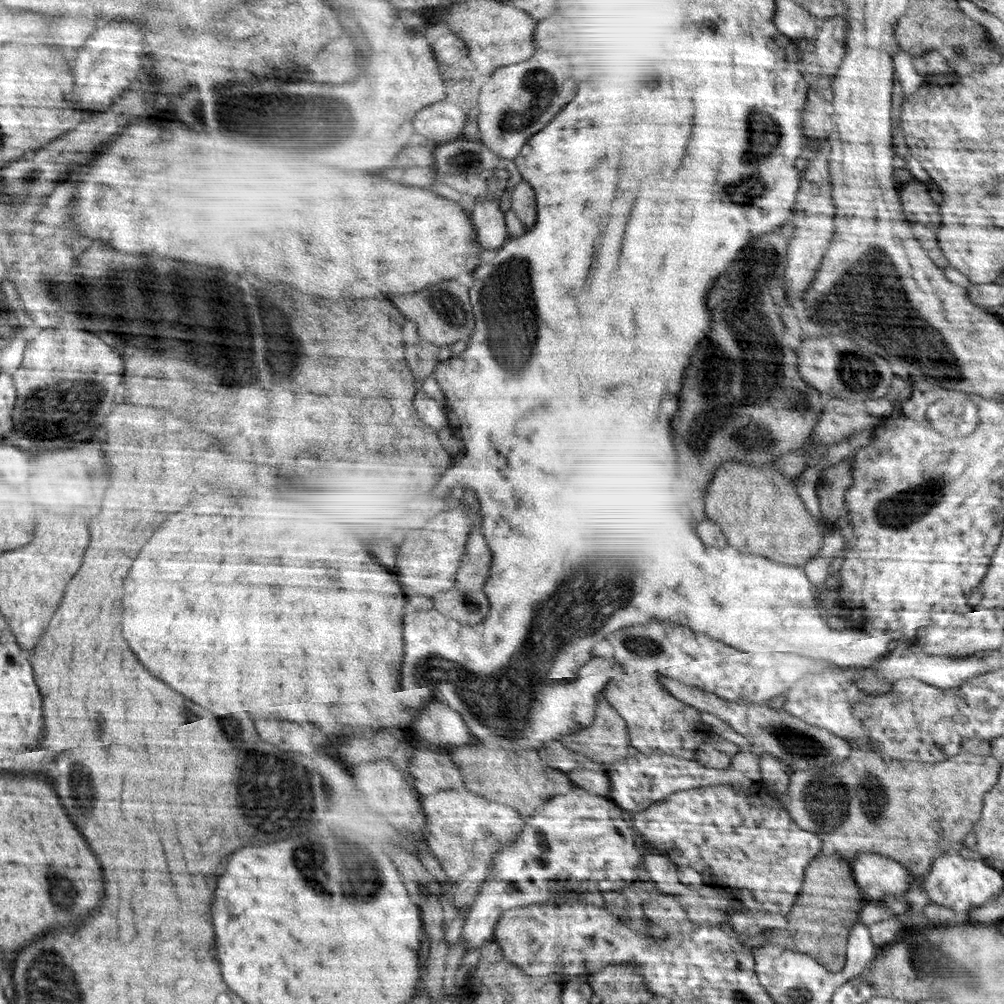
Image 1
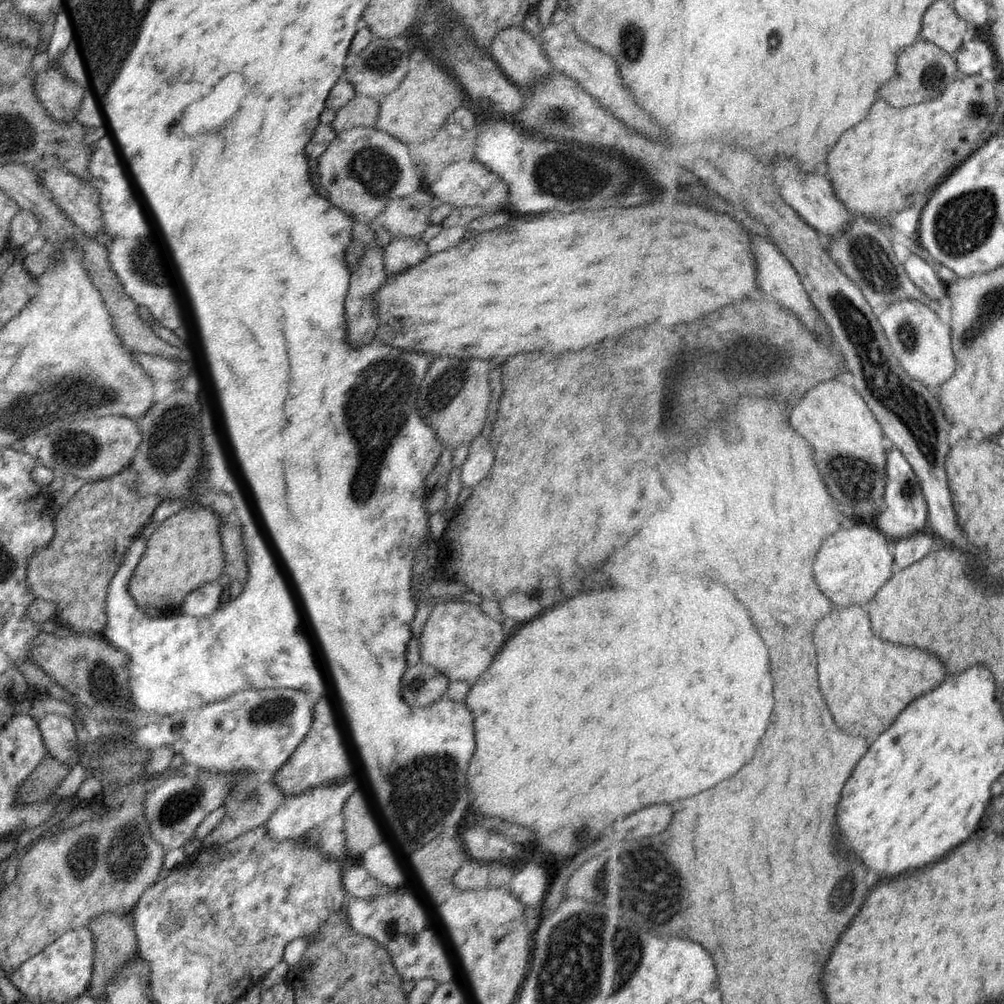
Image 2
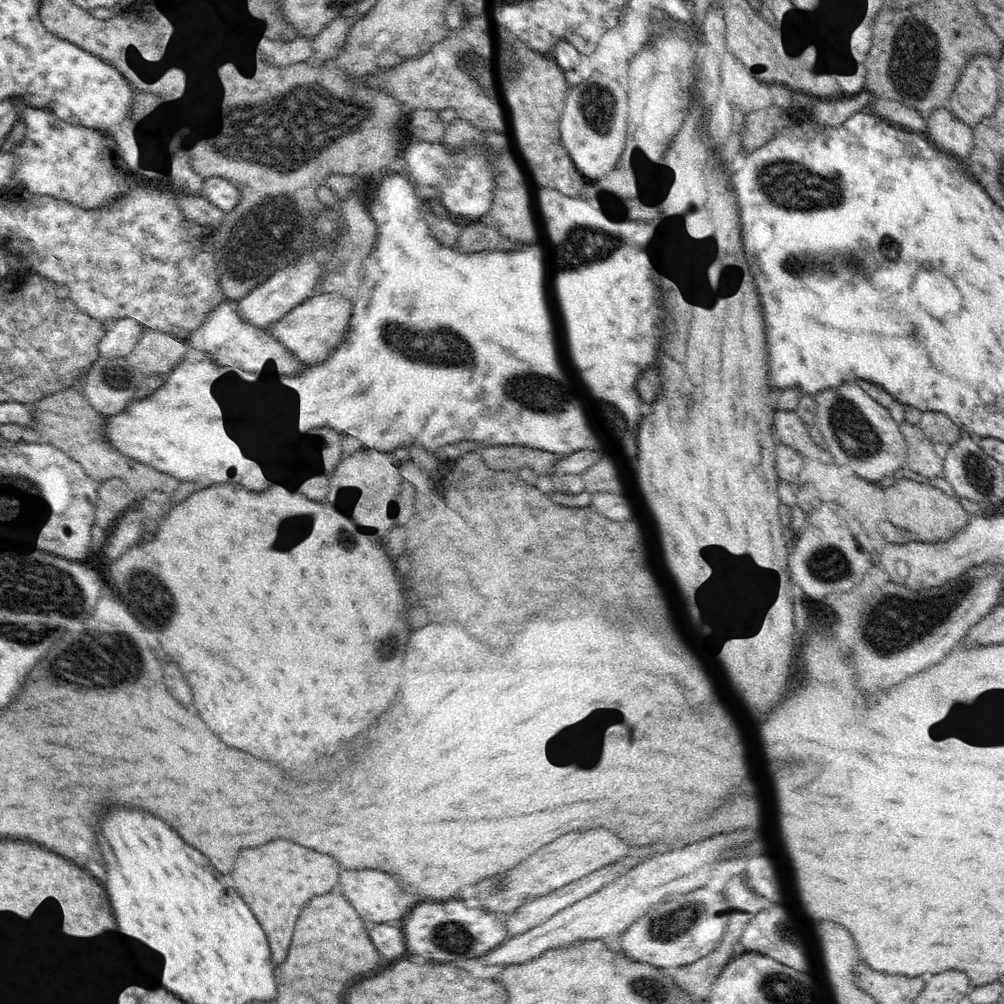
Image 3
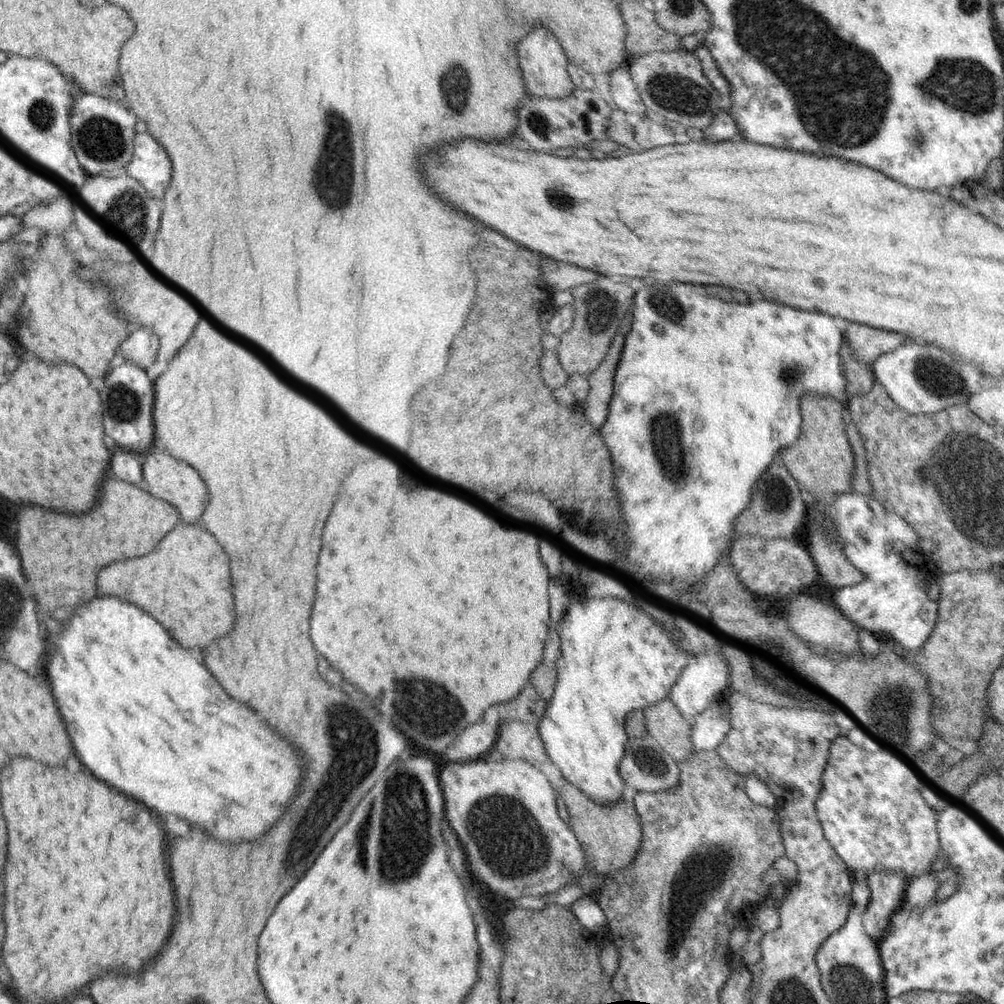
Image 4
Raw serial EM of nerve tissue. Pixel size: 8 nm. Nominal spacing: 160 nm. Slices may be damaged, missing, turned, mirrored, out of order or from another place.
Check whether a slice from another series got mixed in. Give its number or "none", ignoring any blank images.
none

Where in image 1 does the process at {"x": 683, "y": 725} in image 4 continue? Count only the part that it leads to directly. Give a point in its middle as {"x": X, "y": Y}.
{"x": 608, "y": 743}

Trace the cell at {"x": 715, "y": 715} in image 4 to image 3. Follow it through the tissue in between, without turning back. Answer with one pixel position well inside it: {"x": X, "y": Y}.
{"x": 121, "y": 336}

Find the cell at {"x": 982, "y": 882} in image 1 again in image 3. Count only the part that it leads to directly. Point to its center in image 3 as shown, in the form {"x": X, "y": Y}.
{"x": 2, "y": 47}

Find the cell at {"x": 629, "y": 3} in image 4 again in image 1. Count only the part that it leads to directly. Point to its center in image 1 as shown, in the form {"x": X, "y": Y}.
{"x": 556, "y": 33}

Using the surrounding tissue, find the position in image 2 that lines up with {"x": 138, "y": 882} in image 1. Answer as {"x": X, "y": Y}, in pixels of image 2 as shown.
{"x": 804, "y": 957}

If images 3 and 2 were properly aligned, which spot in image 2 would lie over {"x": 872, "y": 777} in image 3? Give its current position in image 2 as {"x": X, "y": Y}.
{"x": 701, "y": 132}

